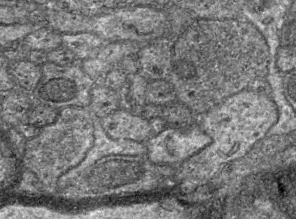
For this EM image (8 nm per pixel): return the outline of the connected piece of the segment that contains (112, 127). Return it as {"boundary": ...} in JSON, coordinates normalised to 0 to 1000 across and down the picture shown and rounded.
{"boundary":[[[395,498],[341,543],[348,589],[382,635],[493,648],[514,616],[503,548],[419,498]]]}

